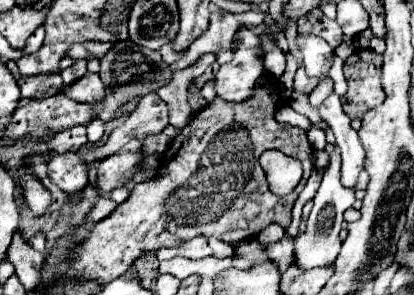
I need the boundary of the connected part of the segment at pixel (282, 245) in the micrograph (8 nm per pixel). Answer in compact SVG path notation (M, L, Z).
M285 236L285 238L281 238L279 242L275 242L275 244L269 244L269 246L267 246L267 254L269 254L269 258L271 258L273 262L277 262L277 266L281 268L281 272L283 272L289 264L293 264L294 242L295 240L293 238Z

